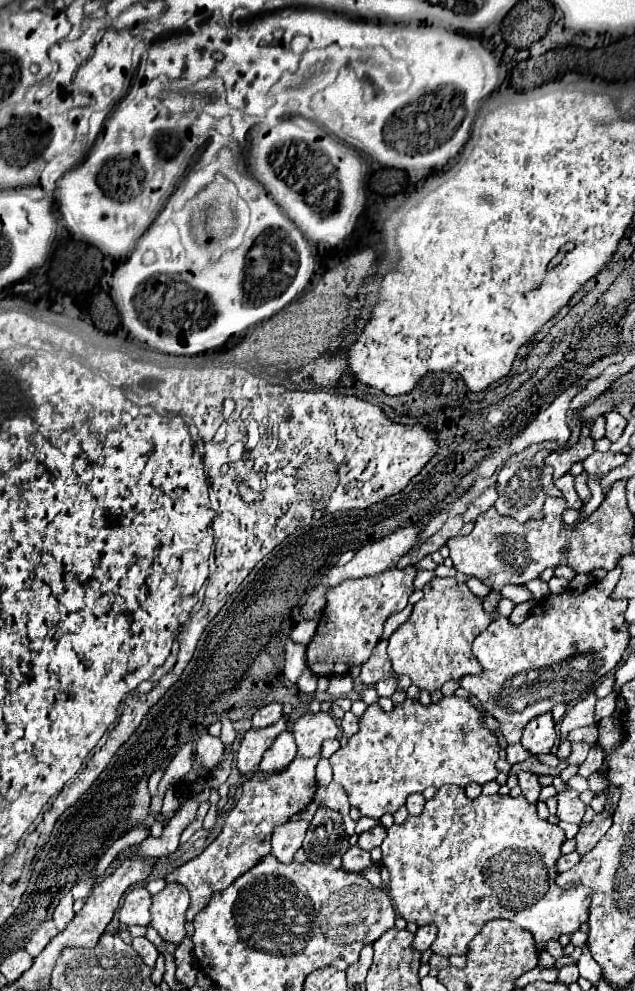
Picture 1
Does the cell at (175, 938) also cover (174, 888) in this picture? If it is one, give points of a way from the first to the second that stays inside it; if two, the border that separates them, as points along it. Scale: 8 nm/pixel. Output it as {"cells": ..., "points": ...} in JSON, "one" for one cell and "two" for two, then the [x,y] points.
{"cells":"one","points":[[172,931],[164,921]]}

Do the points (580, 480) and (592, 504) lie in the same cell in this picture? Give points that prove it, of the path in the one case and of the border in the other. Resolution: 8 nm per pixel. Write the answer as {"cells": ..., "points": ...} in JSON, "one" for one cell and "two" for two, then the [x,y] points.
{"cells":"two","points":[[583,504],[586,504],[592,497],[590,488],[588,488],[588,478],[590,476]]}

